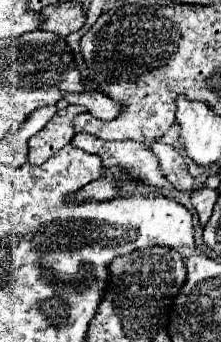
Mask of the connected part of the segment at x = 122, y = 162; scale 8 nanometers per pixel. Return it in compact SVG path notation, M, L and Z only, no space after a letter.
M76 133L74 141L70 141L74 147L84 149L88 153L100 155L104 161L104 167L118 167L124 169L144 183L152 187L172 187L168 179L160 173L158 161L154 153L146 147L146 143L140 141L104 141L90 133Z

